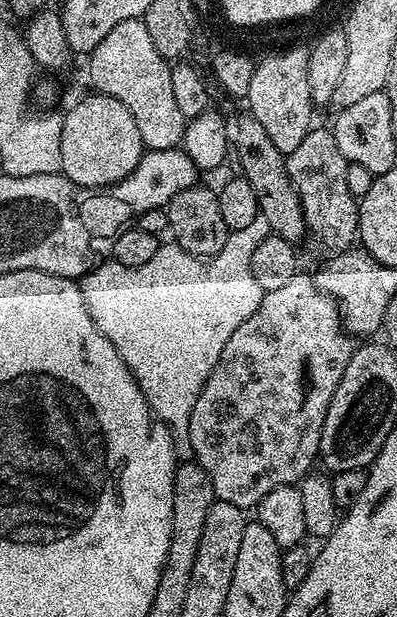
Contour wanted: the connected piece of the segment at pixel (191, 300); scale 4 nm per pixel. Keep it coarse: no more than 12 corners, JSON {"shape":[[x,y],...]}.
{"shape":[[258,214],[213,257],[162,245],[80,280],[179,460],[256,313]]}

